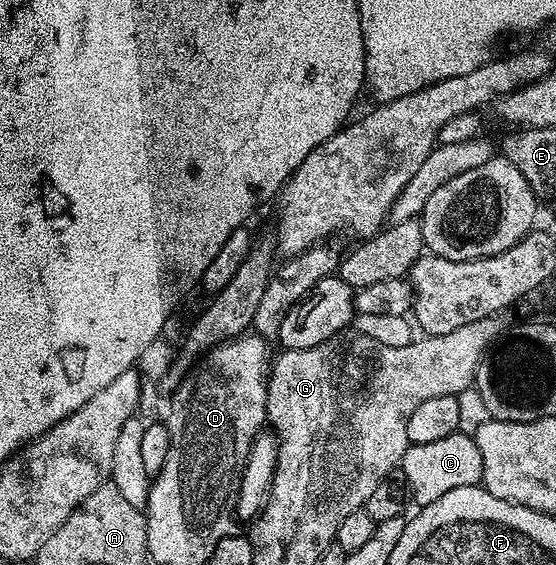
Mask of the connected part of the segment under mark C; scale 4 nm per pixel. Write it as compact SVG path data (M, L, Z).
M455 433L441 441L428 441L428 445L412 443L400 464L400 475L406 480L409 498L413 502L415 499L419 508L432 505L432 501L444 497L444 493L452 493L452 489L479 486L483 473L484 461L480 461L480 449L473 434Z

